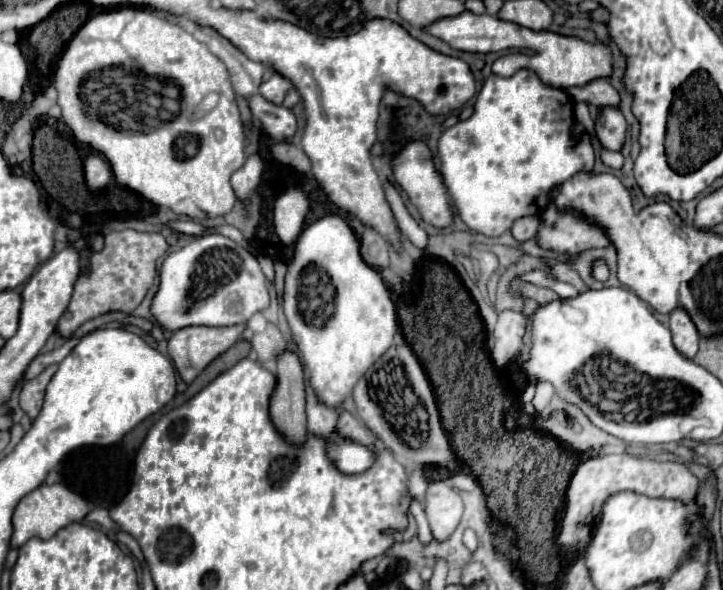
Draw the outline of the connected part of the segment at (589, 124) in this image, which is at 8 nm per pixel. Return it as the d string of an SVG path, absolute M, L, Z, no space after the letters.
M575 102L573 106L575 120L582 123L589 135L595 135L595 122L591 117L588 105L584 102Z

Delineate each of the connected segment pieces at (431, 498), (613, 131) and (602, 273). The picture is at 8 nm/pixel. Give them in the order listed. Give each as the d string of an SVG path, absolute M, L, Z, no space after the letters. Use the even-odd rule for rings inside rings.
M430 481L424 495L424 505L434 539L448 539L462 521L464 505L458 497L458 491L446 481Z
M602 109L596 119L600 145L608 151L620 151L626 141L626 119L620 109Z
M598 259L592 263L592 277L596 281L606 281L608 279L608 265L604 259Z

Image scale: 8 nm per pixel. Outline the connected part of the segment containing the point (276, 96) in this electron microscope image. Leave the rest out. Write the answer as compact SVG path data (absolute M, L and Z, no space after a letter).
M274 73L268 81L264 81L260 85L260 93L264 95L264 99L268 99L268 101L272 101L276 105L282 105L282 99L284 99L284 95L286 95L286 91L290 87L292 87L292 83L286 77Z

